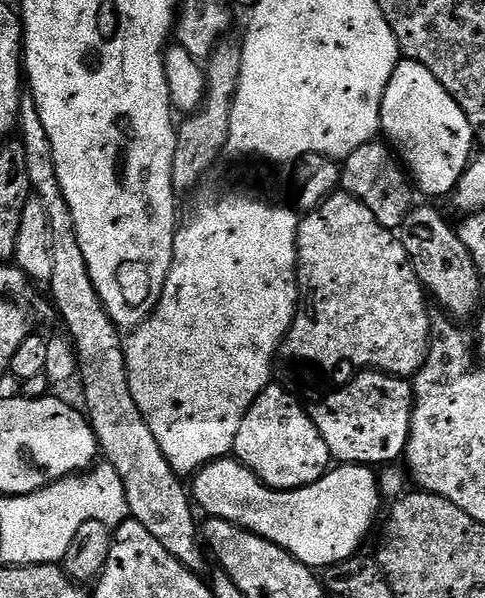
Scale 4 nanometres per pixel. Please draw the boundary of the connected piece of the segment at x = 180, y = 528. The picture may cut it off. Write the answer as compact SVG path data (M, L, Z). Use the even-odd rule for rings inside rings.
M23 97L18 113L17 133L24 148L24 161L28 163L28 176L33 197L44 204L48 215L48 228L52 236L52 280L48 290L54 297L54 306L60 317L66 321L68 338L77 351L80 363L80 380L86 389L84 414L95 432L101 457L120 476L127 496L129 517L144 524L172 556L176 556L193 574L205 575L208 554L200 541L200 522L194 519L195 507L183 479L172 468L172 464L160 452L148 420L136 408L132 400L132 388L126 375L126 352L120 328L108 316L106 305L100 300L84 261L80 240L76 240L76 220L72 220L72 208L64 200L64 188L60 188L60 176L56 176L56 156L52 156L52 140L40 121L40 112L33 98Z

